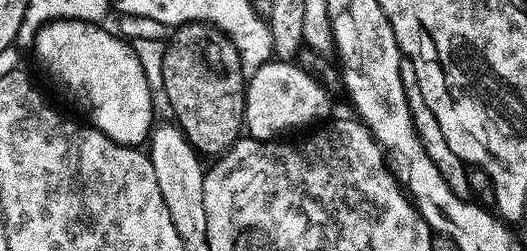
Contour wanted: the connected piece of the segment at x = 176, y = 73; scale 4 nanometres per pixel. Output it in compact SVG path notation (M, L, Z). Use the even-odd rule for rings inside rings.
M186 26L181 29L182 36L169 37L163 56L162 90L178 118L177 125L195 151L214 158L226 152L243 133L246 79L240 60L229 60L231 45L214 44L205 30L202 26Z

